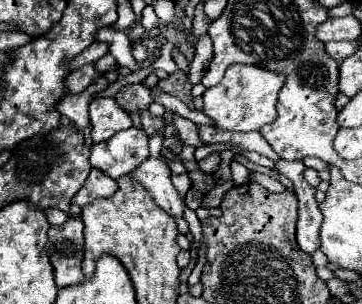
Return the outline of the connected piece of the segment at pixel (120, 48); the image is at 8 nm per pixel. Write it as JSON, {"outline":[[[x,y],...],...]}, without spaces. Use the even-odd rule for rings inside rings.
{"outline":[[[101,26],[101,30],[97,30],[97,40],[105,40],[111,44],[109,52],[115,56],[115,60],[121,64],[121,66],[127,66],[131,68],[133,72],[139,70],[135,58],[131,56],[131,46],[129,46],[129,36],[125,32],[119,32],[119,30],[113,30],[111,26]]]}

